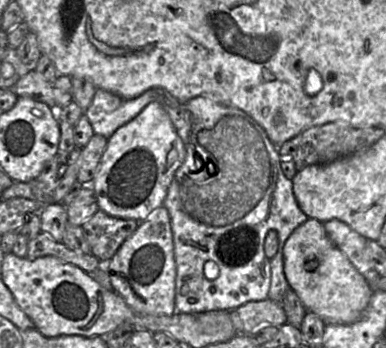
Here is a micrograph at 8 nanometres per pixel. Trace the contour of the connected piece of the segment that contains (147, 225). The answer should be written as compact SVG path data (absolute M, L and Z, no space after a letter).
M161 206L139 222L135 232L109 261L101 261L108 272L113 291L133 310L172 316L175 313L176 262L168 210Z

